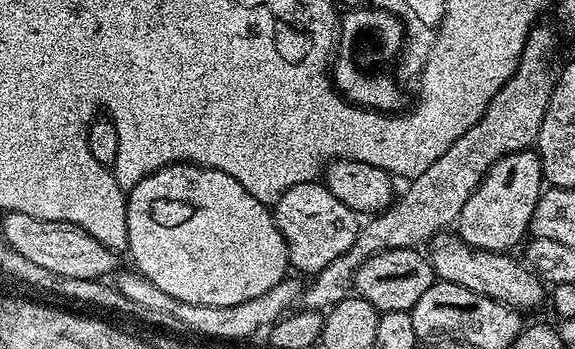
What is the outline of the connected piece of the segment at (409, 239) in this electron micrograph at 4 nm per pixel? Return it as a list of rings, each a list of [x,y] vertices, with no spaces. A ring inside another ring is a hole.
[[[545,23],[535,25],[528,35],[516,71],[508,83],[496,91],[480,120],[464,131],[464,135],[460,135],[460,139],[456,139],[456,143],[452,143],[452,147],[448,147],[448,151],[444,151],[424,175],[413,178],[409,182],[410,190],[403,197],[401,194],[389,207],[373,214],[367,220],[370,222],[359,228],[356,243],[352,243],[340,259],[332,259],[324,271],[309,278],[310,285],[308,281],[300,298],[301,304],[315,311],[328,311],[351,296],[354,273],[369,257],[383,249],[418,249],[433,241],[439,233],[449,230],[457,222],[460,211],[464,211],[468,195],[476,191],[489,169],[504,155],[531,148],[537,142],[540,123],[544,123],[544,111],[548,111],[552,99],[557,61],[557,35]]]

